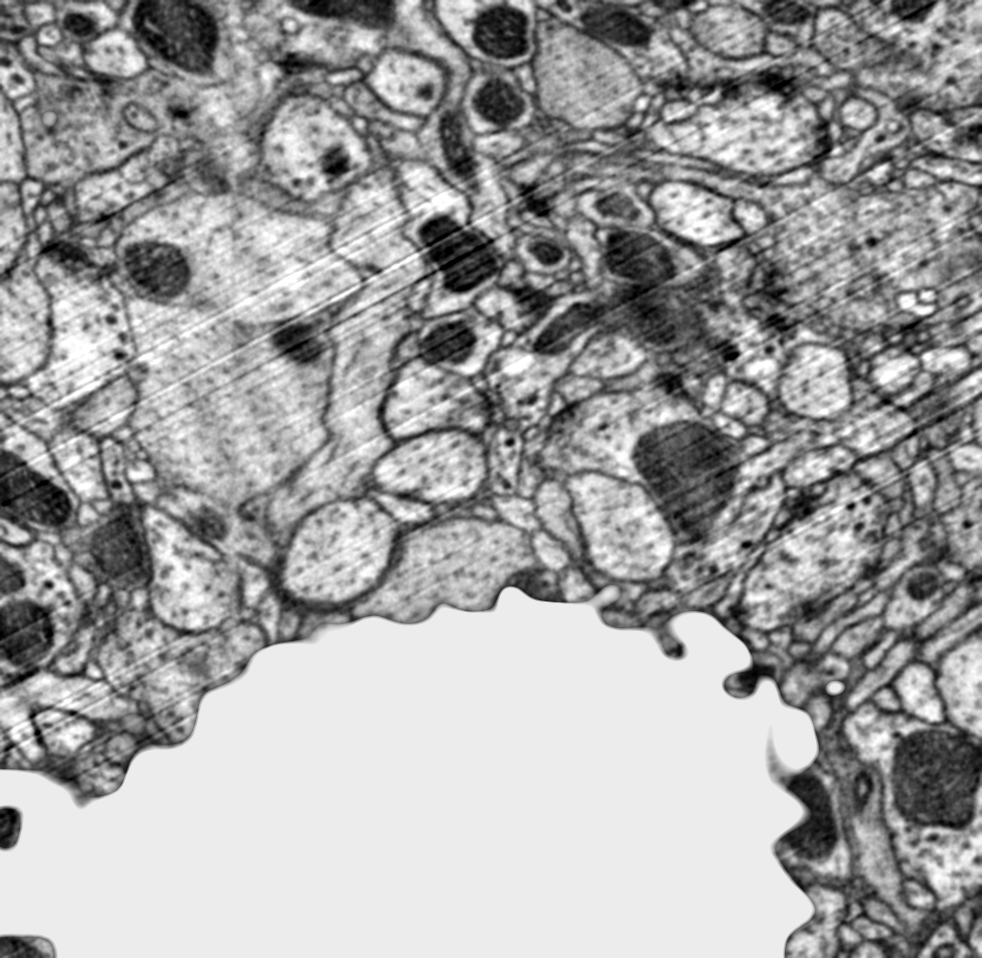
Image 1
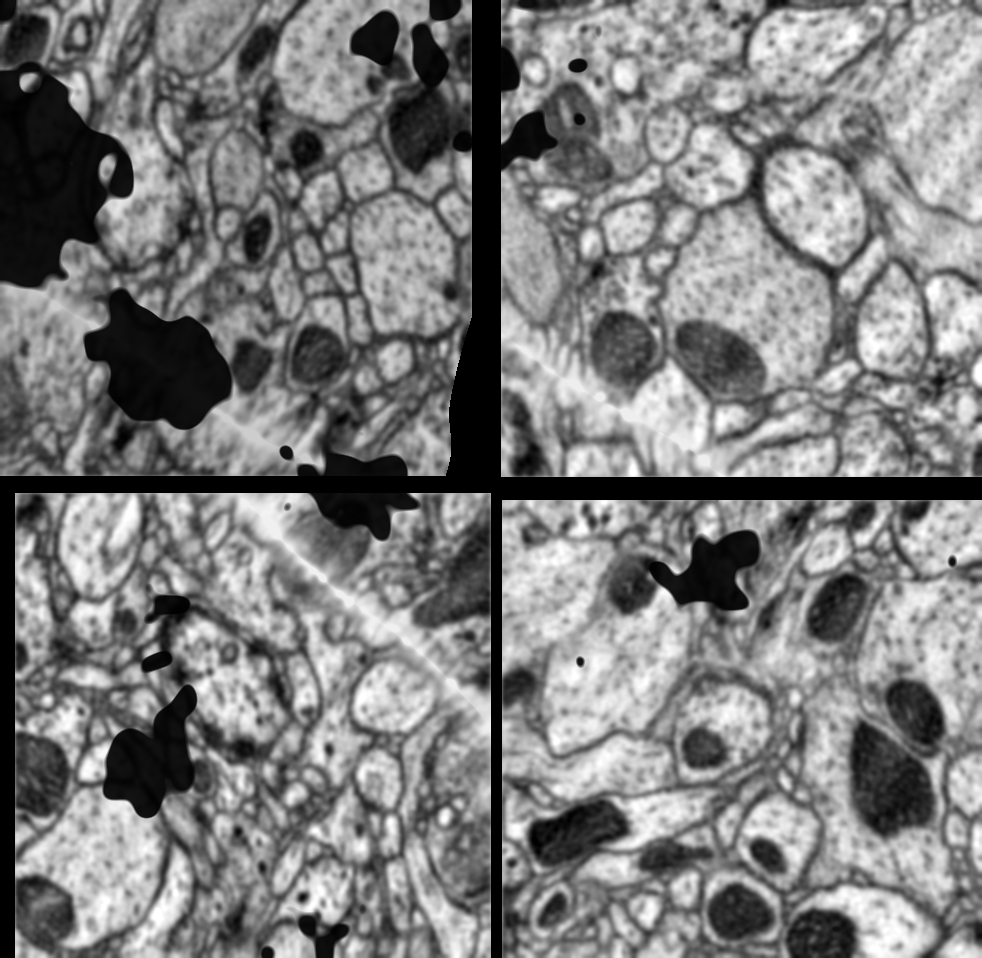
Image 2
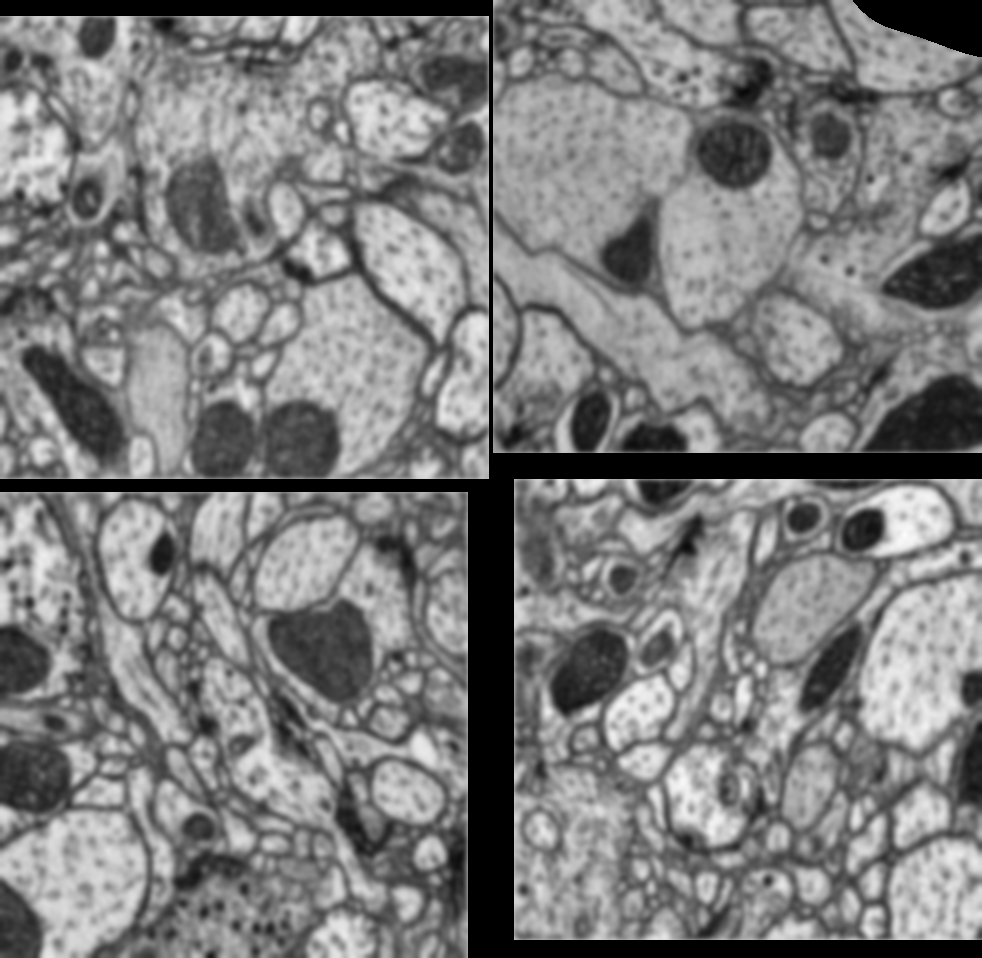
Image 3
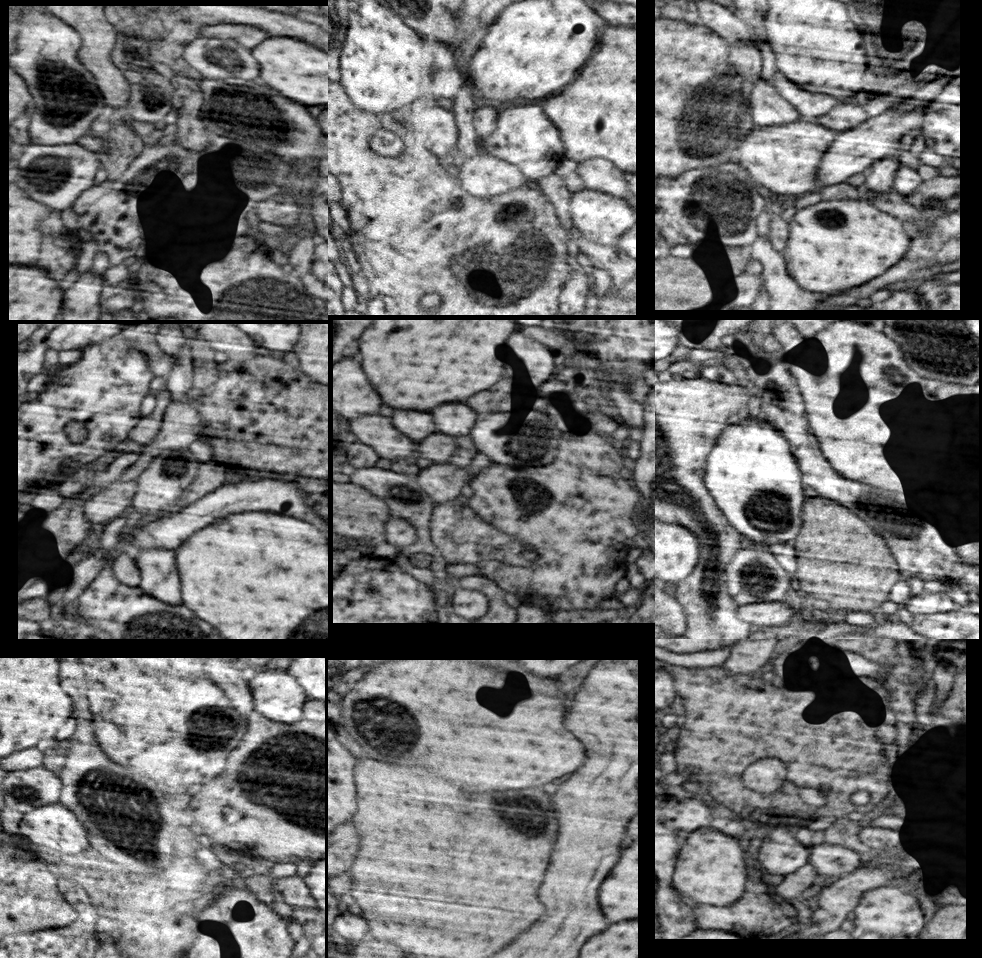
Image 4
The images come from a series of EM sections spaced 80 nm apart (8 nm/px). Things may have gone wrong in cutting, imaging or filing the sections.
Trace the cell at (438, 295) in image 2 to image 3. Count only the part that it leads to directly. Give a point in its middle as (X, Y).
(939, 901)

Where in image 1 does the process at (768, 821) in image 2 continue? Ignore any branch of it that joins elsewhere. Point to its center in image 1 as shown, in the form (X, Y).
(410, 84)

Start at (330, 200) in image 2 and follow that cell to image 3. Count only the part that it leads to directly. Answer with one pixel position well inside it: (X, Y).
(873, 841)

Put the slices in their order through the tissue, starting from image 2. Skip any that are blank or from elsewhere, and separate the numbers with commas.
2, 1, 4, 3

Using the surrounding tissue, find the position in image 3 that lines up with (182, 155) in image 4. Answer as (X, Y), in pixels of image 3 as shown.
(558, 597)

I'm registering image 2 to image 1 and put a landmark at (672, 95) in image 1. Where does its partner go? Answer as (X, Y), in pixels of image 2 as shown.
(176, 107)

